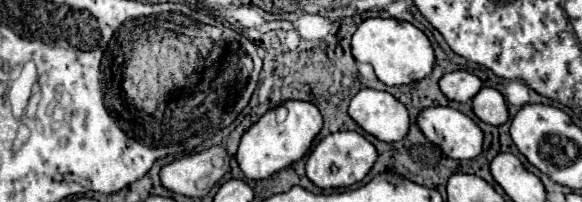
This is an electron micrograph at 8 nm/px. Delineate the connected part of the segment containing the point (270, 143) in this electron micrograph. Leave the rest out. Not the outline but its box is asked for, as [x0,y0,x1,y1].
[236,100,322,180]

